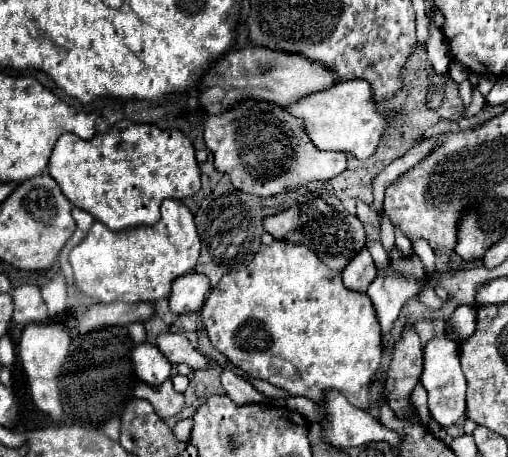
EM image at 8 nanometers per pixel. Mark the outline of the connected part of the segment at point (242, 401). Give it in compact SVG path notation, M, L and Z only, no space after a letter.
M225 366L223 372L221 372L221 384L223 384L227 396L233 398L233 402L237 406L255 404L255 402L267 402L263 392L259 392L251 382L243 380L241 376L237 376L233 372L233 368L229 368L229 366Z

